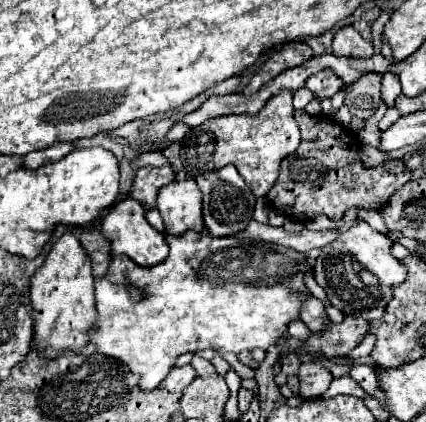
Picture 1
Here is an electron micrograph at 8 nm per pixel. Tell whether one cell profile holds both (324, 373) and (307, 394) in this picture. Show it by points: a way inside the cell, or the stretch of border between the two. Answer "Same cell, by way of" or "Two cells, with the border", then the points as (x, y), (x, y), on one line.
Same cell, by way of (319, 380)

